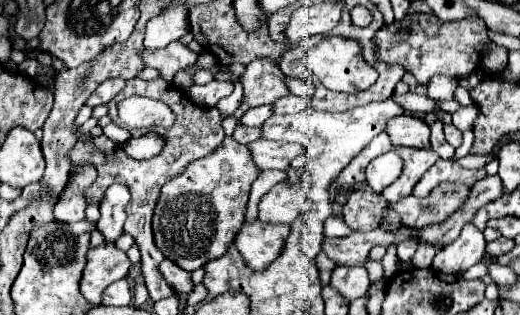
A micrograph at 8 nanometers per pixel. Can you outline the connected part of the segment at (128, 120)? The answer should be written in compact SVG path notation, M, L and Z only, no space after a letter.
M129 97L121 101L118 104L118 115L128 127L136 129L168 129L174 123L174 113L168 105L146 97Z

